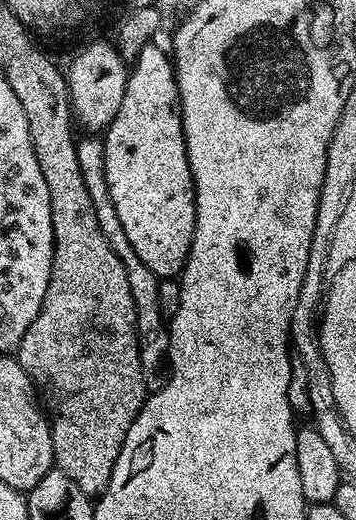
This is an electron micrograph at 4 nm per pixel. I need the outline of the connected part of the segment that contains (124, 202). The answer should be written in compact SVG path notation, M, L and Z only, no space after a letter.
M150 43L139 51L136 61L132 62L127 79L127 91L123 91L123 104L119 115L104 130L105 174L107 191L123 223L123 232L131 239L131 247L157 278L177 277L185 270L195 235L195 191L193 176L187 159L185 132L181 122L181 100L177 90L177 76L173 70L173 59L168 48L158 43Z

